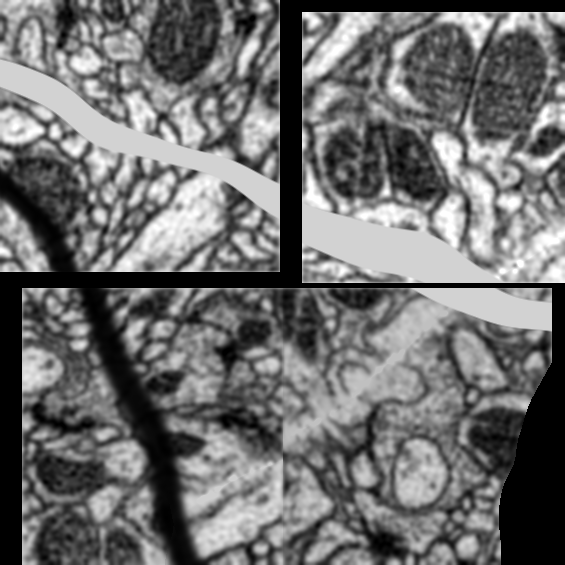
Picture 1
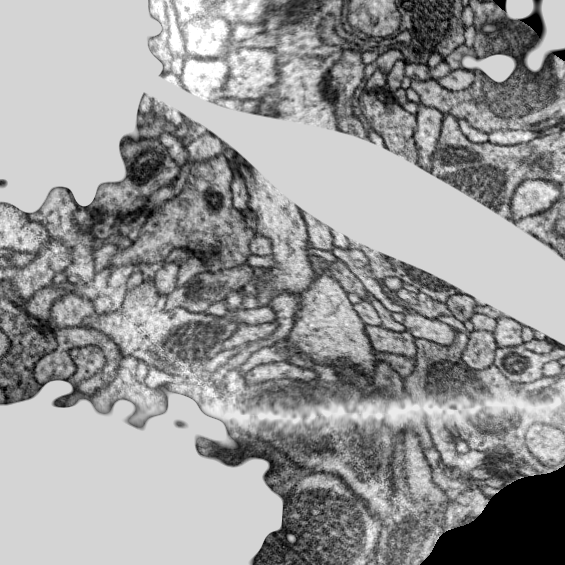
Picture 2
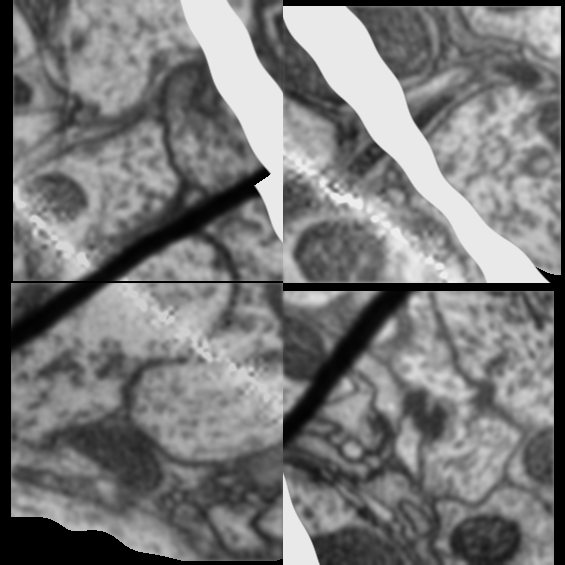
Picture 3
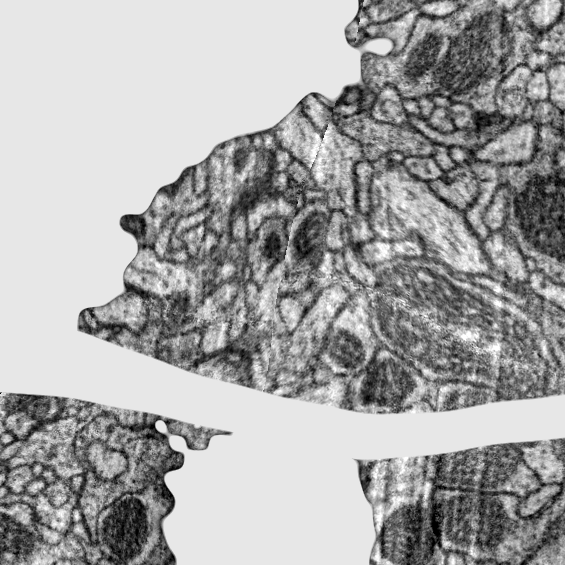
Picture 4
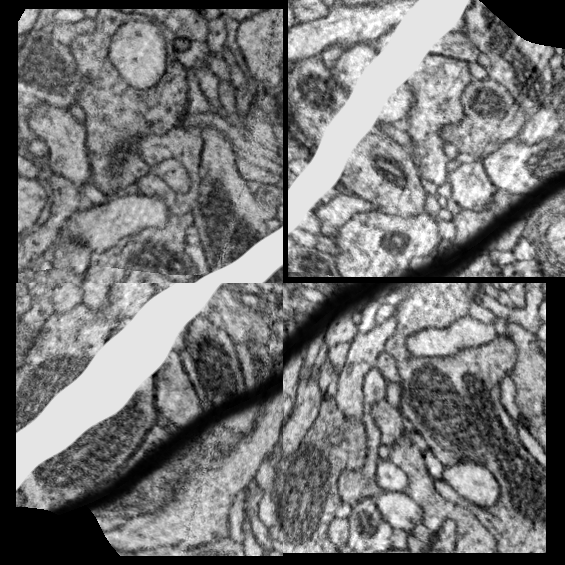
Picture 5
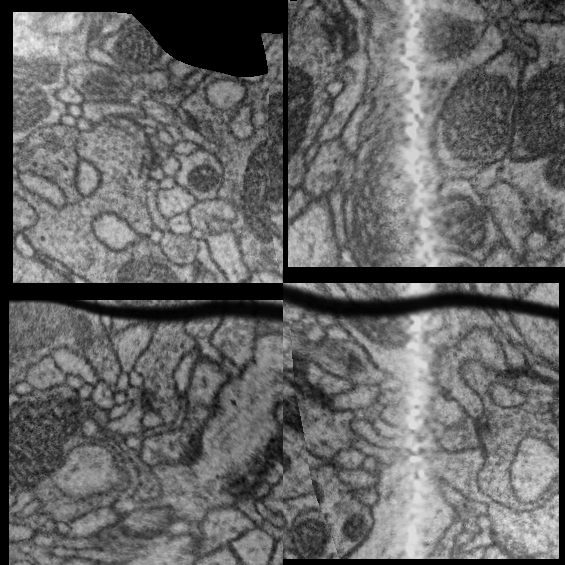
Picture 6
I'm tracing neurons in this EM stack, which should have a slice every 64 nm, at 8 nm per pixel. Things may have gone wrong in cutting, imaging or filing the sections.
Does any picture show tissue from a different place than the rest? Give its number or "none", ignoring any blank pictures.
3

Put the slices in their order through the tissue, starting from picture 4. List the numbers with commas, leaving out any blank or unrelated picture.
4, 6, 2, 1, 5

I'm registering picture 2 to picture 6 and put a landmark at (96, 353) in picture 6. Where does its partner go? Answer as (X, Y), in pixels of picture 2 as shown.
(450, 100)

